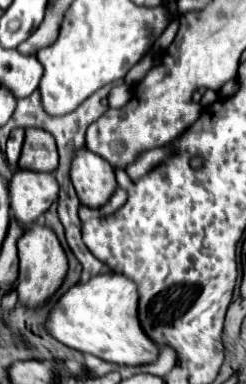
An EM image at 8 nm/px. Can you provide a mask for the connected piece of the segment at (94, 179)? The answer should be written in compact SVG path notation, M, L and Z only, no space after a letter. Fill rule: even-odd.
M79 148L75 152L71 160L71 182L81 204L89 208L103 206L117 188L111 164L89 148Z

